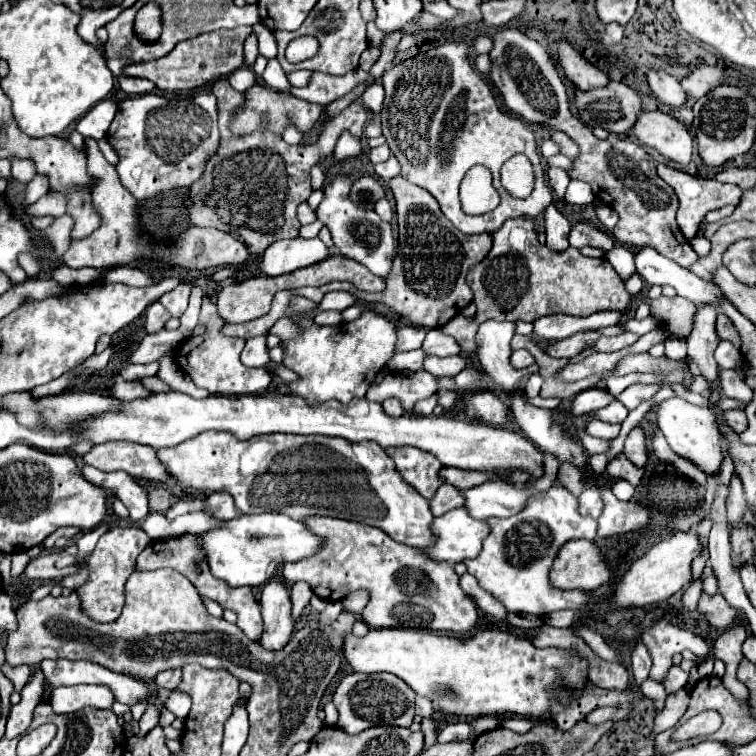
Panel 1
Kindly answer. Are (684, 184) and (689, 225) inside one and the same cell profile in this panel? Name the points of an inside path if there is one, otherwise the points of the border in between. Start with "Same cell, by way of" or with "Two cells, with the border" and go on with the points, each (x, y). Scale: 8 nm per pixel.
Same cell, by way of (684, 205)

